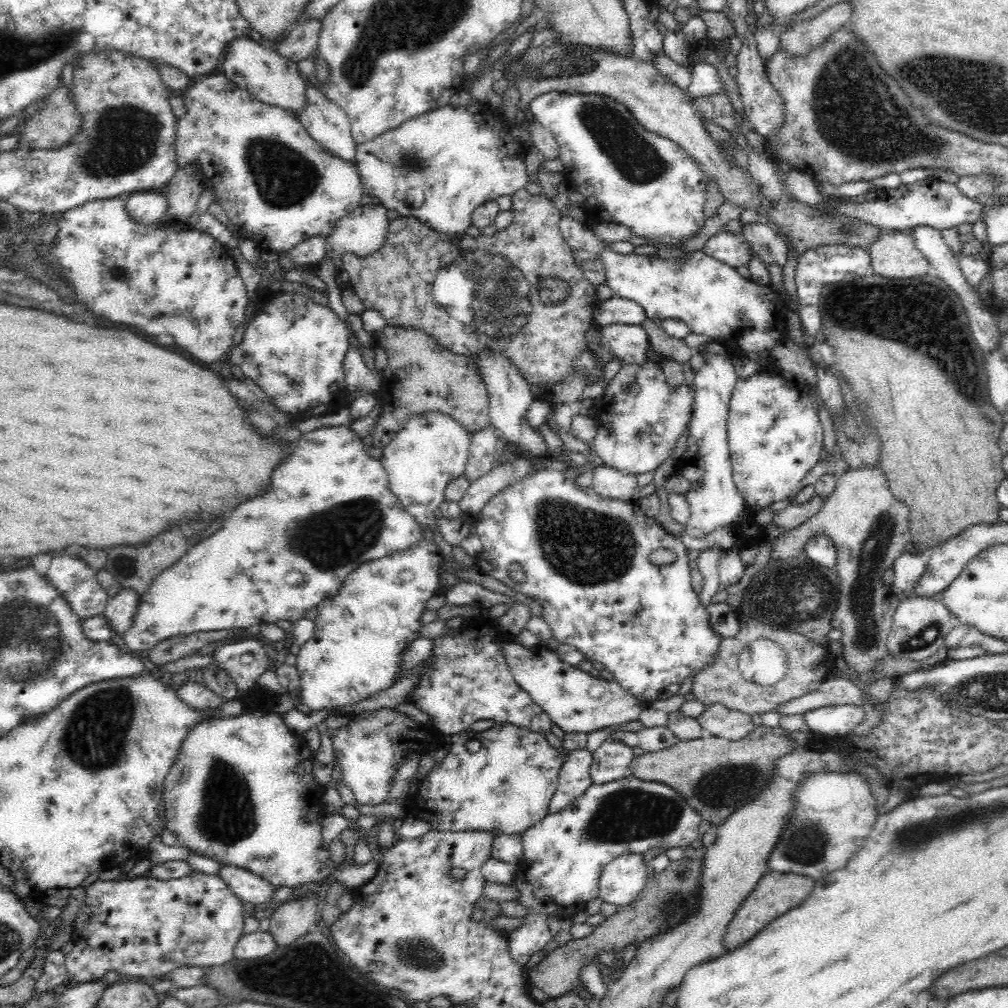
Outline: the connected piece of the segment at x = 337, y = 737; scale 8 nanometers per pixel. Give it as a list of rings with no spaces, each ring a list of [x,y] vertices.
[[[380,708],[380,710],[364,710],[359,714],[349,714],[350,723],[337,729],[329,729],[333,744],[334,760],[342,772],[341,781],[353,792],[358,804],[382,804],[386,798],[398,767],[403,762],[404,752],[398,752],[398,744],[394,744],[390,736],[390,727],[386,724],[386,712],[392,712],[392,720],[396,710]]]

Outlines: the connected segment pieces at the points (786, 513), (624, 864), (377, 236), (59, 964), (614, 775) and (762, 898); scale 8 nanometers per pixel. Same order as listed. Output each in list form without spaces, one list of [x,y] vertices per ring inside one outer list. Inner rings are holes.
[[[814,492],[812,498],[806,500],[806,502],[802,502],[802,504],[792,502],[784,510],[777,511],[777,515],[772,522],[787,531],[798,528],[811,516],[818,514],[826,498],[828,496],[822,496]]]
[[[624,853],[603,868],[599,876],[599,897],[617,907],[629,905],[651,876],[642,853]]]
[[[381,204],[358,205],[352,212],[339,218],[332,231],[326,236],[324,244],[324,258],[328,258],[334,264],[333,274],[338,277],[342,255],[356,255],[360,259],[381,251],[388,238],[389,217],[386,208]]]
[[[61,949],[48,951],[48,954],[44,956],[41,976],[36,983],[35,992],[58,990],[58,988],[65,987],[69,980],[64,952]]]
[[[604,741],[593,753],[590,776],[593,784],[620,780],[628,774],[634,752],[622,743]]]
[[[768,870],[762,874],[760,880],[754,884],[754,890],[742,900],[740,908],[736,910],[732,920],[728,923],[723,944],[728,950],[734,950],[750,940],[755,933],[760,932],[770,921],[786,914],[790,909],[802,904],[813,891],[815,880],[809,876],[802,876],[790,872],[774,872]]]

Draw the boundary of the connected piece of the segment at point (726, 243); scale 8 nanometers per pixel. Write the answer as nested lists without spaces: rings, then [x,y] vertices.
[[[721,231],[708,239],[702,248],[702,253],[736,269],[737,266],[747,266],[750,246],[740,234]]]

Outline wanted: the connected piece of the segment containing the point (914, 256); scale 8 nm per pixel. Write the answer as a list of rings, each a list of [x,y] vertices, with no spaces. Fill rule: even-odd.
[[[885,231],[865,249],[870,257],[870,270],[886,278],[912,278],[931,270],[926,257],[918,251],[912,236],[902,231]]]

